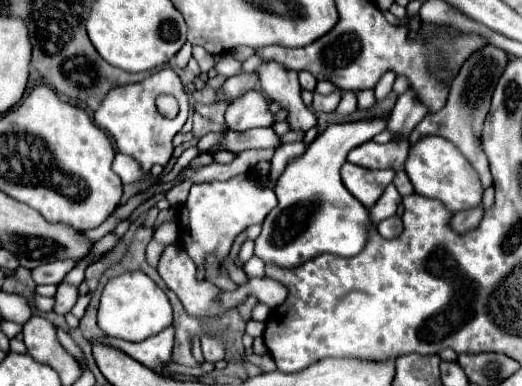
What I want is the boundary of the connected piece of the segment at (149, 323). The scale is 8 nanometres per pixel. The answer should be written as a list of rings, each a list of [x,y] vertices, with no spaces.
[[[125,271],[117,277],[111,277],[103,287],[99,309],[97,309],[97,325],[109,337],[119,337],[125,341],[143,341],[149,335],[159,333],[167,325],[171,325],[171,305],[161,287],[141,271]]]

